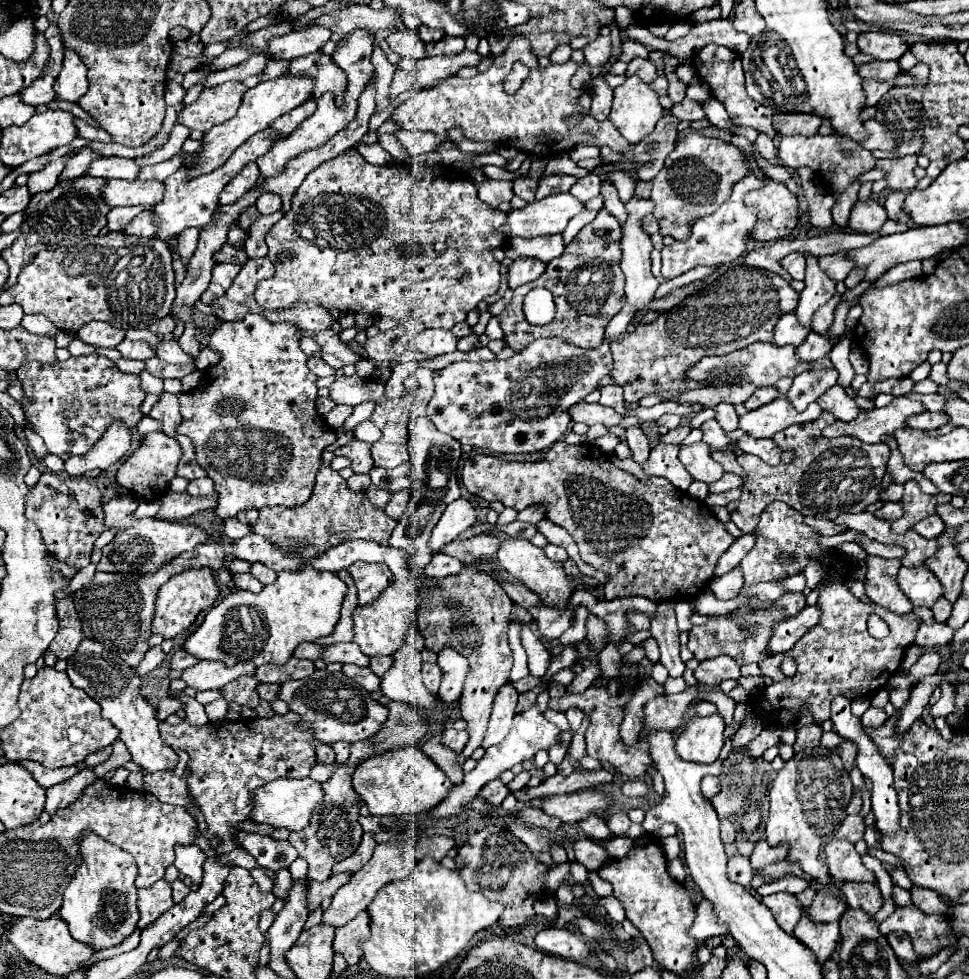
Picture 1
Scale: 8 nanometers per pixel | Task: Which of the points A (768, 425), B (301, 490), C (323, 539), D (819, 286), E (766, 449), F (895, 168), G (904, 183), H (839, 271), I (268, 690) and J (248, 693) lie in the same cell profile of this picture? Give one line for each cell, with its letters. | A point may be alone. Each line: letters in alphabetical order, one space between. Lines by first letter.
A
B
C
D
E
F G
H
I
J

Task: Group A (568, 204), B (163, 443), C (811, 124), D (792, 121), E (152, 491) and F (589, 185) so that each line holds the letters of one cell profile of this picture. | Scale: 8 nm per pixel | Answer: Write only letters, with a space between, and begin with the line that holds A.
A
B E
C D
F

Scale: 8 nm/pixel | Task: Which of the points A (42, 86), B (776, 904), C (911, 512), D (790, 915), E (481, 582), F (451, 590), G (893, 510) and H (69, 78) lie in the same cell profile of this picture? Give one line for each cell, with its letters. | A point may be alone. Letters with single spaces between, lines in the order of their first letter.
A
B D
C
E F
G
H

